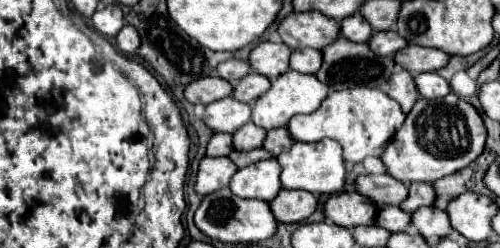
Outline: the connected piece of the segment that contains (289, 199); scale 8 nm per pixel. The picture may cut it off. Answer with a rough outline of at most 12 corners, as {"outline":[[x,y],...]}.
{"outline":[[282,189],[270,211],[278,223],[300,223],[318,201],[308,191]]}

